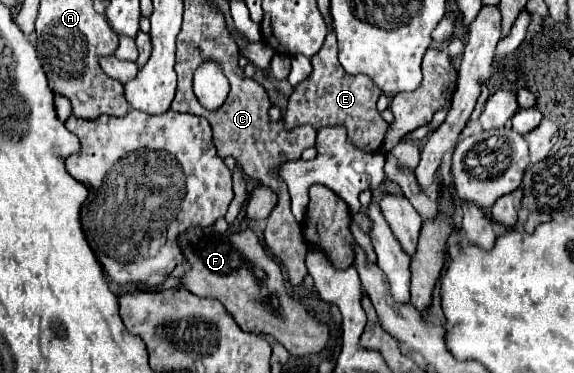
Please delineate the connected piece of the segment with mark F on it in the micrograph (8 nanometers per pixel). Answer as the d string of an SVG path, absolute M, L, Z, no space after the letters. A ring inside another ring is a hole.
M190 227L188 231L184 231L178 237L178 245L186 257L186 263L190 265L190 269L184 273L184 277L180 279L180 285L184 289L188 289L190 293L198 295L198 297L208 297L208 299L216 299L224 305L224 309L234 317L234 321L238 323L238 327L242 331L254 333L254 335L272 335L280 345L284 345L288 349L290 355L294 357L304 357L304 355L312 355L312 353L320 353L324 349L328 349L328 339L330 339L330 327L318 319L314 319L306 307L300 303L298 297L288 295L286 289L286 279L282 275L282 269L278 263L274 263L274 259L264 251L258 235L252 229L246 231L226 231L226 233L216 233L214 227ZM276 293L278 301L280 301L280 309L282 313L276 315L274 311L268 311L268 295Z

